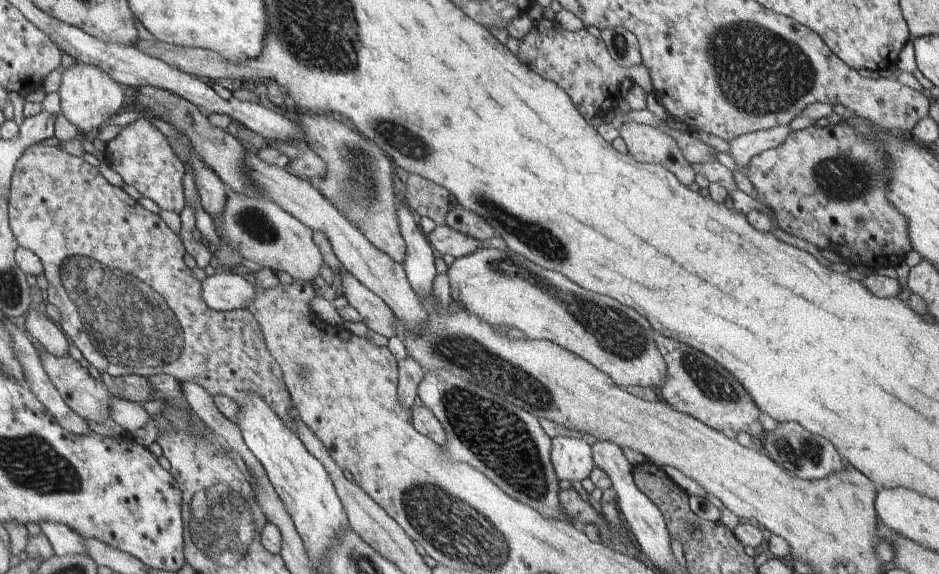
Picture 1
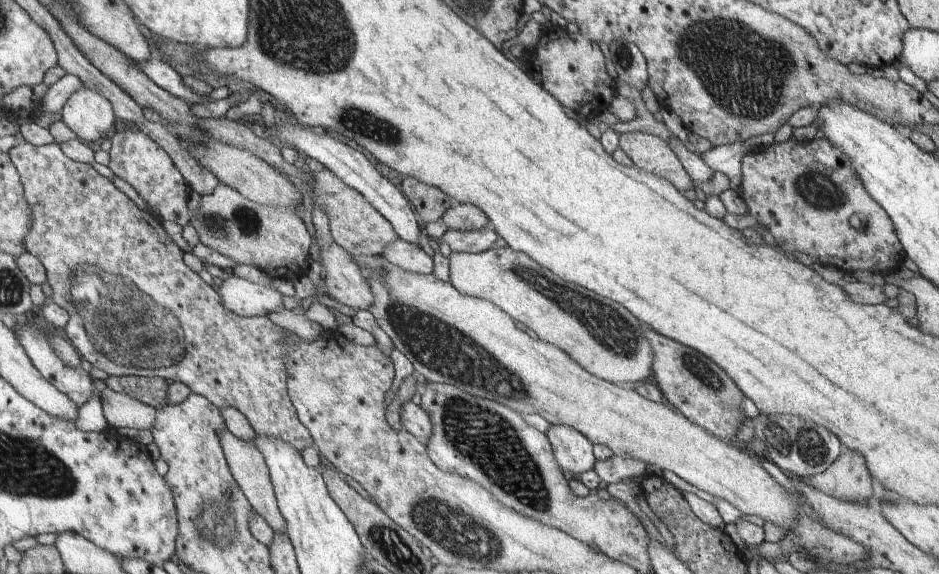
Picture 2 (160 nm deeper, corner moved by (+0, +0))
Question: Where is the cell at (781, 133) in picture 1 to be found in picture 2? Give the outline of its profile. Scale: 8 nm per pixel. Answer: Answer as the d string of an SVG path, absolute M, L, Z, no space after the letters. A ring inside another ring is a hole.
M745 142L715 146L700 155L700 158L714 173L722 173L730 178L730 188L738 190L740 186L741 160L748 154Z

